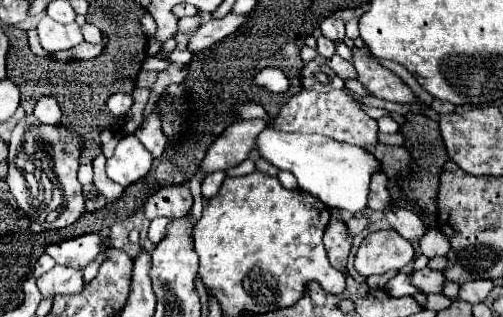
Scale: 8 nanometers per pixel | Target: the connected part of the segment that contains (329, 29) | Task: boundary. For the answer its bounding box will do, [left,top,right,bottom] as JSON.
[320,18,346,38]

